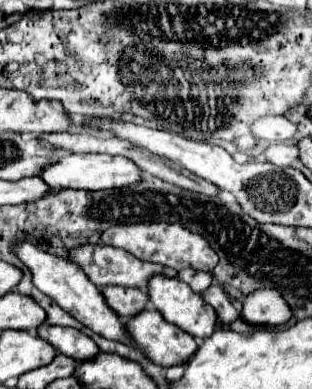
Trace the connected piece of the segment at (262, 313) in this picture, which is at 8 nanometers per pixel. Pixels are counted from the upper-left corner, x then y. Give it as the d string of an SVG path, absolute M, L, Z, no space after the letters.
M258 289L246 297L240 319L250 325L278 327L288 323L292 311L276 289Z

